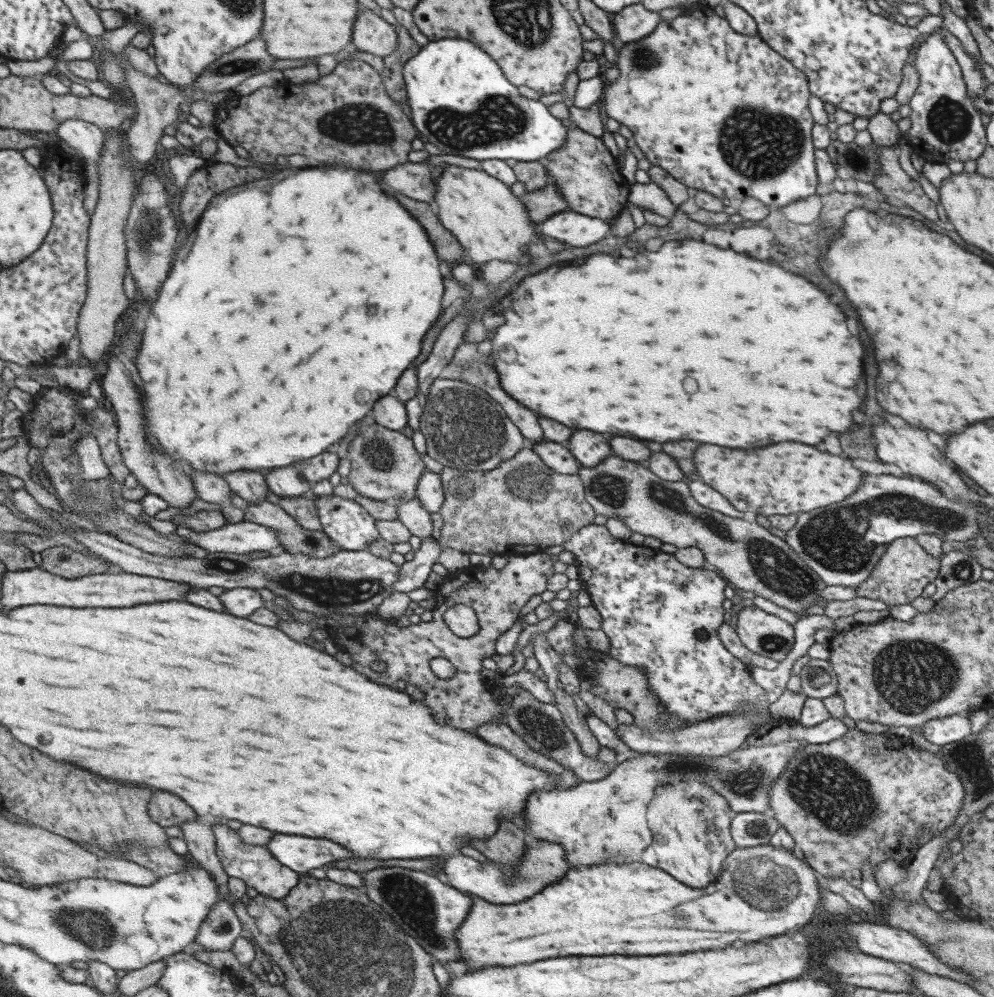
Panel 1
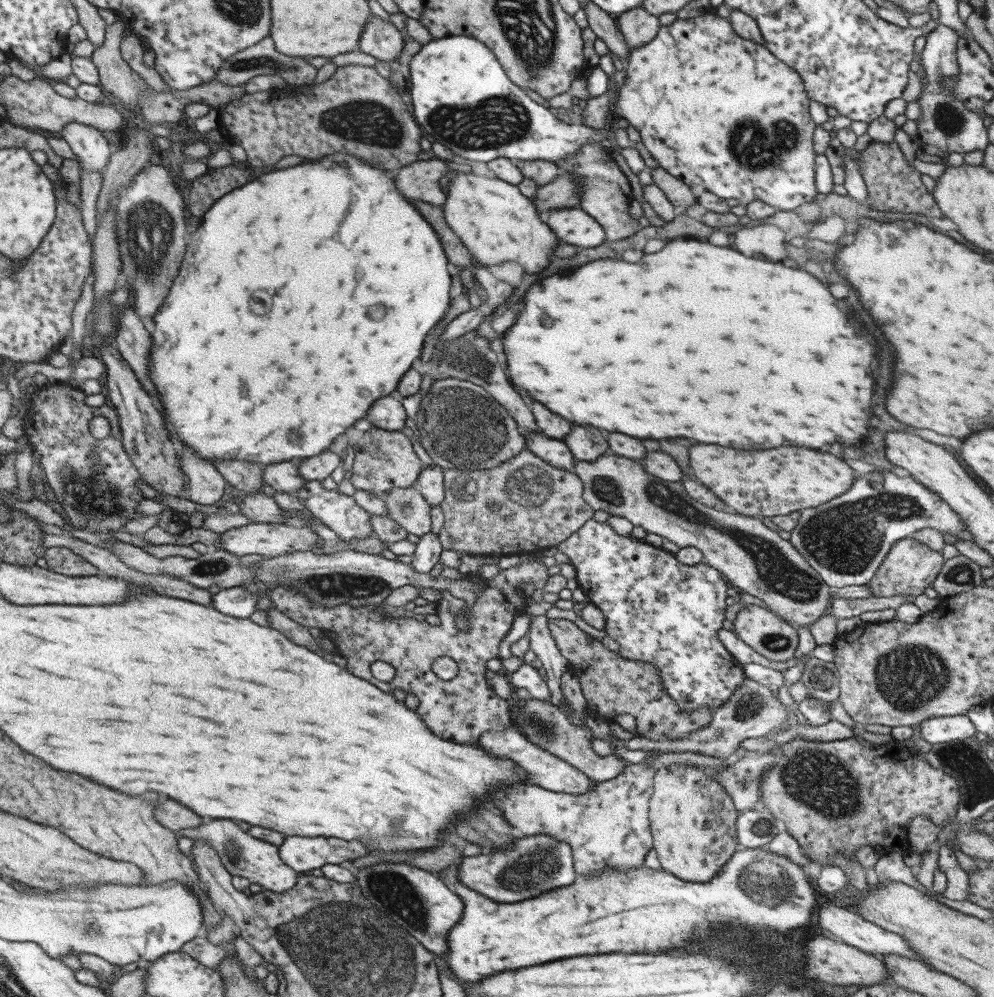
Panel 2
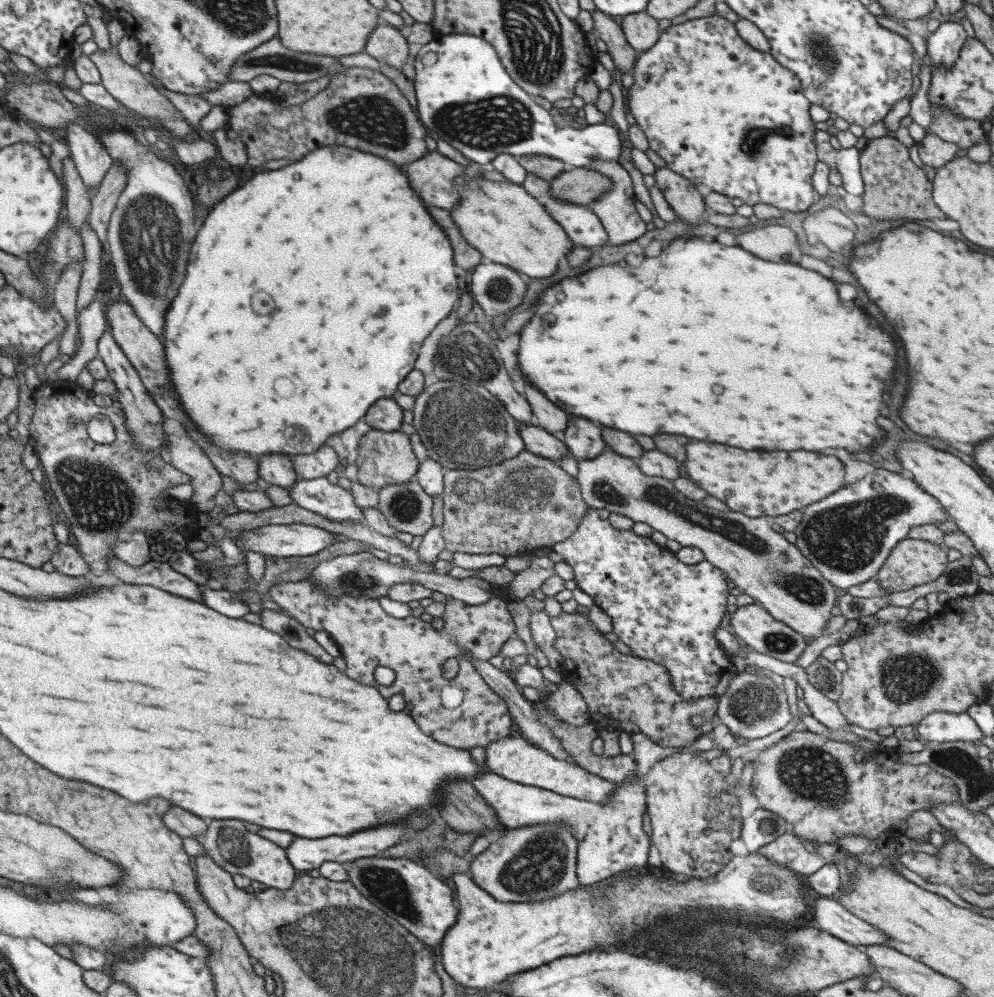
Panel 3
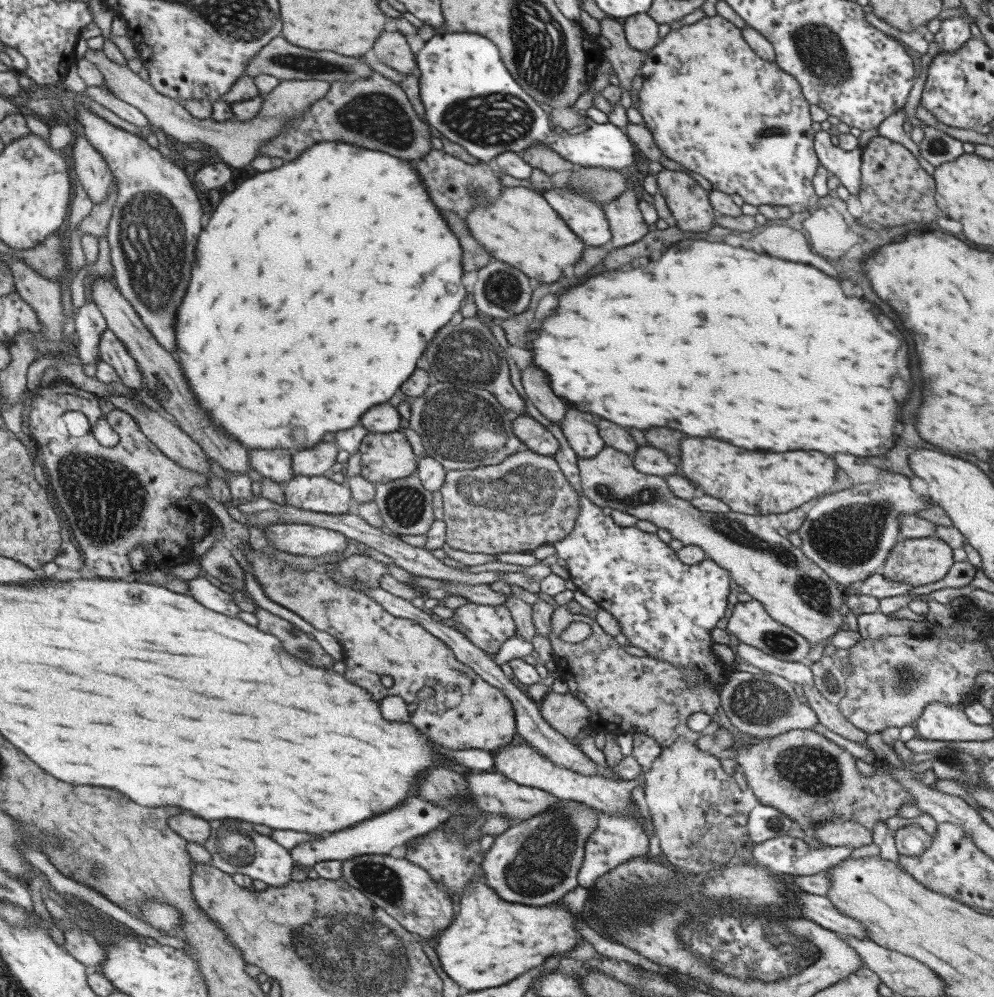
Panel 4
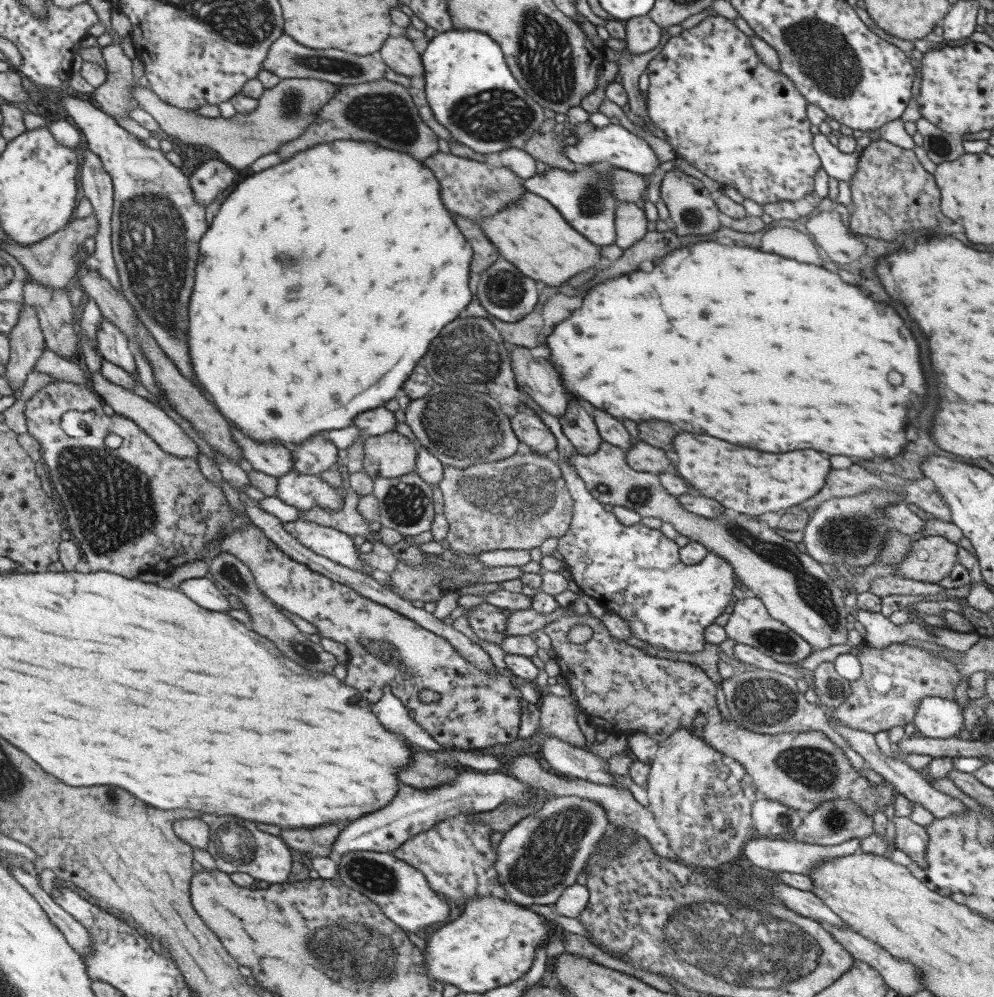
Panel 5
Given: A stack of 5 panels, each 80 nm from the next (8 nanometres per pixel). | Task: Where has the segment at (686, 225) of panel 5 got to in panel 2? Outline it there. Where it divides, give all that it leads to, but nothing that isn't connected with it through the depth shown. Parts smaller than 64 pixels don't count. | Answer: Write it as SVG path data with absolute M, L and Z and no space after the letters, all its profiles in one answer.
M661 167L650 170L652 183L663 192L668 202L678 210L684 211L687 207L696 206L696 196L691 194L690 186L683 184L681 179L671 176Z

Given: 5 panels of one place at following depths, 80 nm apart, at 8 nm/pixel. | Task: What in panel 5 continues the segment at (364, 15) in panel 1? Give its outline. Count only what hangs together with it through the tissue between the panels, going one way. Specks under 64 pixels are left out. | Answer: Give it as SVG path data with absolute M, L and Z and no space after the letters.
M398 32L386 38L379 54L387 69L397 74L406 77L424 74L420 54L413 49L413 44L403 33Z

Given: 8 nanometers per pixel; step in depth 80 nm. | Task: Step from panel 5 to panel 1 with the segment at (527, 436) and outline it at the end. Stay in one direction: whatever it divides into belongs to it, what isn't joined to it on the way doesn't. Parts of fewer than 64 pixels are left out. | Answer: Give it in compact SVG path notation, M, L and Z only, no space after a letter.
M543 440L531 448L551 471L557 474L577 475L580 462L561 443Z

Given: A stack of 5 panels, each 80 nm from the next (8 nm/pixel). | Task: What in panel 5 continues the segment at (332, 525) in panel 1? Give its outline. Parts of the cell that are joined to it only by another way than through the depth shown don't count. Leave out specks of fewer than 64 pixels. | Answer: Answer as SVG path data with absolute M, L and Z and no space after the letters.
M295 470L286 477L278 478L277 497L284 503L300 511L309 511L315 507L339 512L346 505L346 490L332 488L317 475L300 474Z

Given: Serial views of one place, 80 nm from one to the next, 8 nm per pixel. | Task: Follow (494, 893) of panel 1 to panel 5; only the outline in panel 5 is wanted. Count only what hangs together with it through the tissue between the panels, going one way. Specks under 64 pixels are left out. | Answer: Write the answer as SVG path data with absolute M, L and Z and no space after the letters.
M548 796L540 810L503 832L496 846L494 867L509 902L552 905L566 886L576 882L595 843L608 829L607 814L598 802L578 796Z

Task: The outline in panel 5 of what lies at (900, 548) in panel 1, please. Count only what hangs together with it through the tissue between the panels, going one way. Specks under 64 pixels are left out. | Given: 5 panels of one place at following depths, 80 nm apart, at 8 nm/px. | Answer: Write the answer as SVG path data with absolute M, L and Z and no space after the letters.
M924 536L915 540L906 557L896 566L895 576L937 583L956 563L957 547L942 536Z

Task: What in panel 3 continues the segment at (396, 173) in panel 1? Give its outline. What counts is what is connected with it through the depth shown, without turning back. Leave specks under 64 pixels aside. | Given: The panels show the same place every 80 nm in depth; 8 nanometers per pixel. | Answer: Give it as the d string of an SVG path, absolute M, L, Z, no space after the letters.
M434 150L427 151L403 169L415 196L425 206L451 211L455 203L459 203L456 185L465 178L460 164Z

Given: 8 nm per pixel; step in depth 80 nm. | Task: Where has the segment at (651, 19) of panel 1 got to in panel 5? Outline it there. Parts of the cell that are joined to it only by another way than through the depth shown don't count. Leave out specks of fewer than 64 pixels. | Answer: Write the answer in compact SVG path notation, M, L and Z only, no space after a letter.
M648 15L629 18L624 25L625 49L630 54L643 54L661 42L661 28Z

